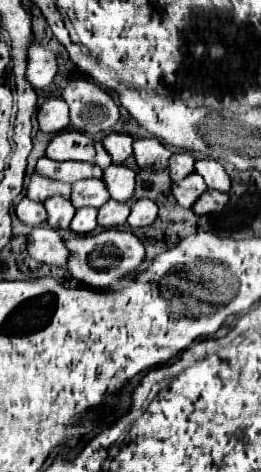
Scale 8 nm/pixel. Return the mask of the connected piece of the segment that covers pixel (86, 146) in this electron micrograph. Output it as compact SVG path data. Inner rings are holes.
M62 131L58 133L48 149L46 149L46 157L54 159L54 161L88 161L94 163L102 169L106 169L112 159L106 153L102 141L86 135L86 133L78 133L78 131Z

